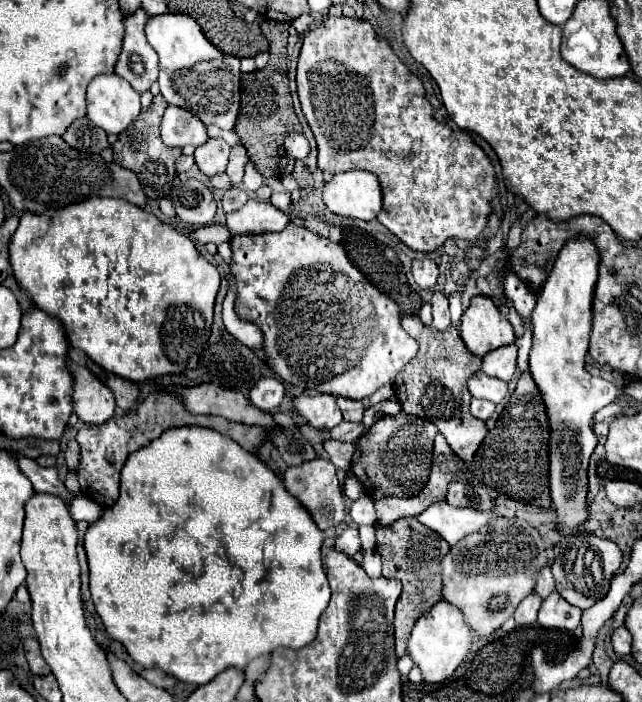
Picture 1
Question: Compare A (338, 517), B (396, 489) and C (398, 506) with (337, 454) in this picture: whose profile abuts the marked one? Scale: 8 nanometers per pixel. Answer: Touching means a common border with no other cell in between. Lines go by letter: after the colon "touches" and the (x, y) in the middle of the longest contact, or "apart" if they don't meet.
A: touches (333, 464)
B: touches (352, 456)
C: apart

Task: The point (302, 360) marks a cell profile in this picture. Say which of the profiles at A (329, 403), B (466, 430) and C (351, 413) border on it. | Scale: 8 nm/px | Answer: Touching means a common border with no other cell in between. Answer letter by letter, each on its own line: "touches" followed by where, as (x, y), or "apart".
A: touches (320, 393)
B: touches (410, 337)
C: touches (350, 398)

